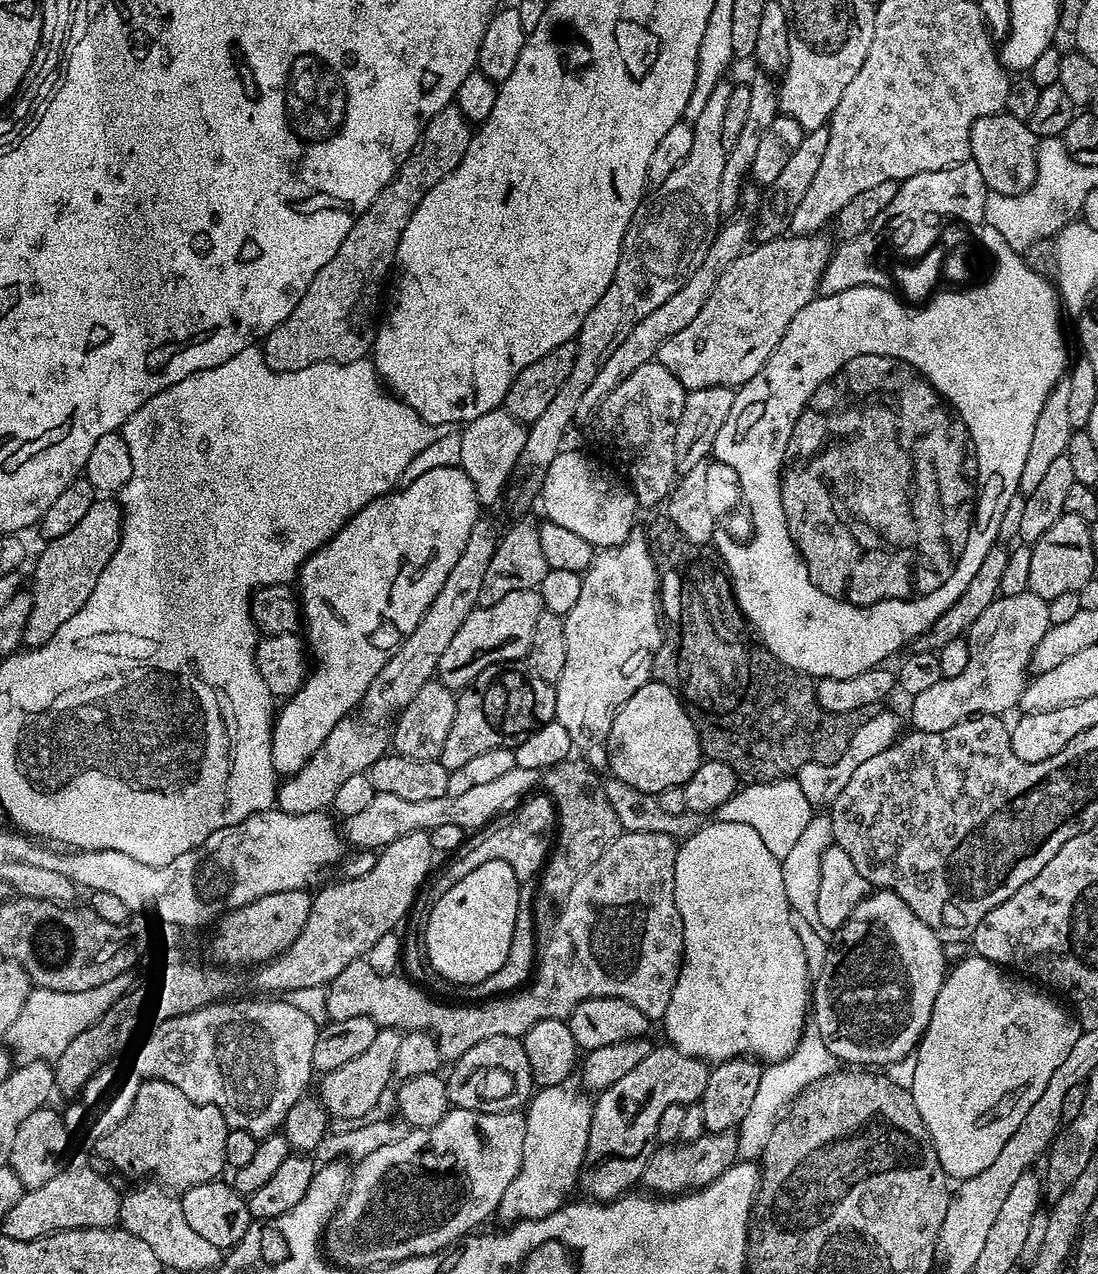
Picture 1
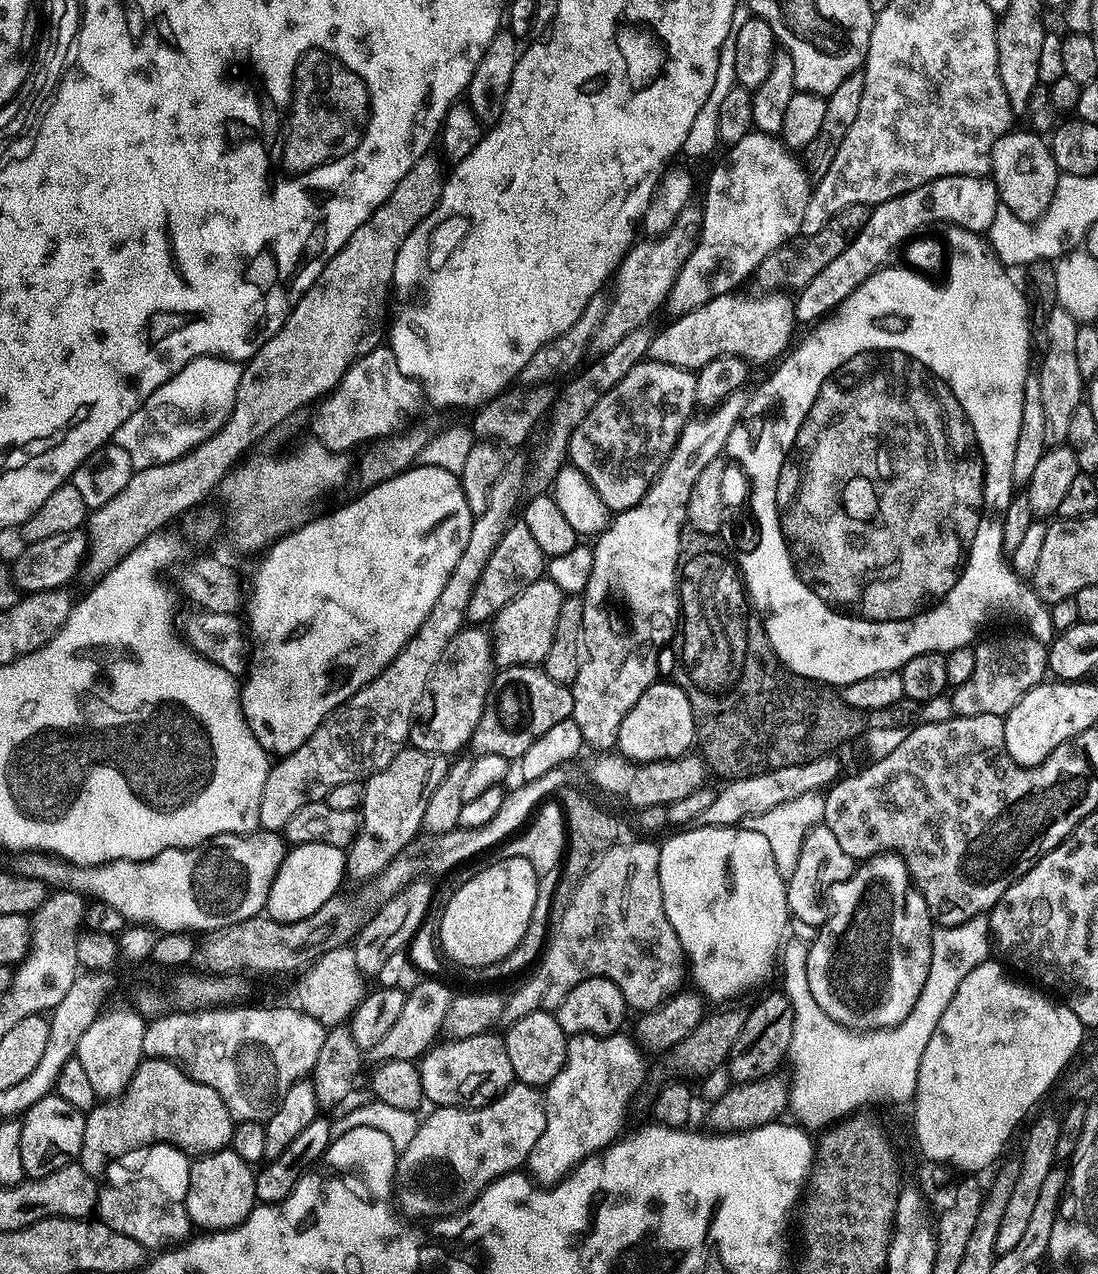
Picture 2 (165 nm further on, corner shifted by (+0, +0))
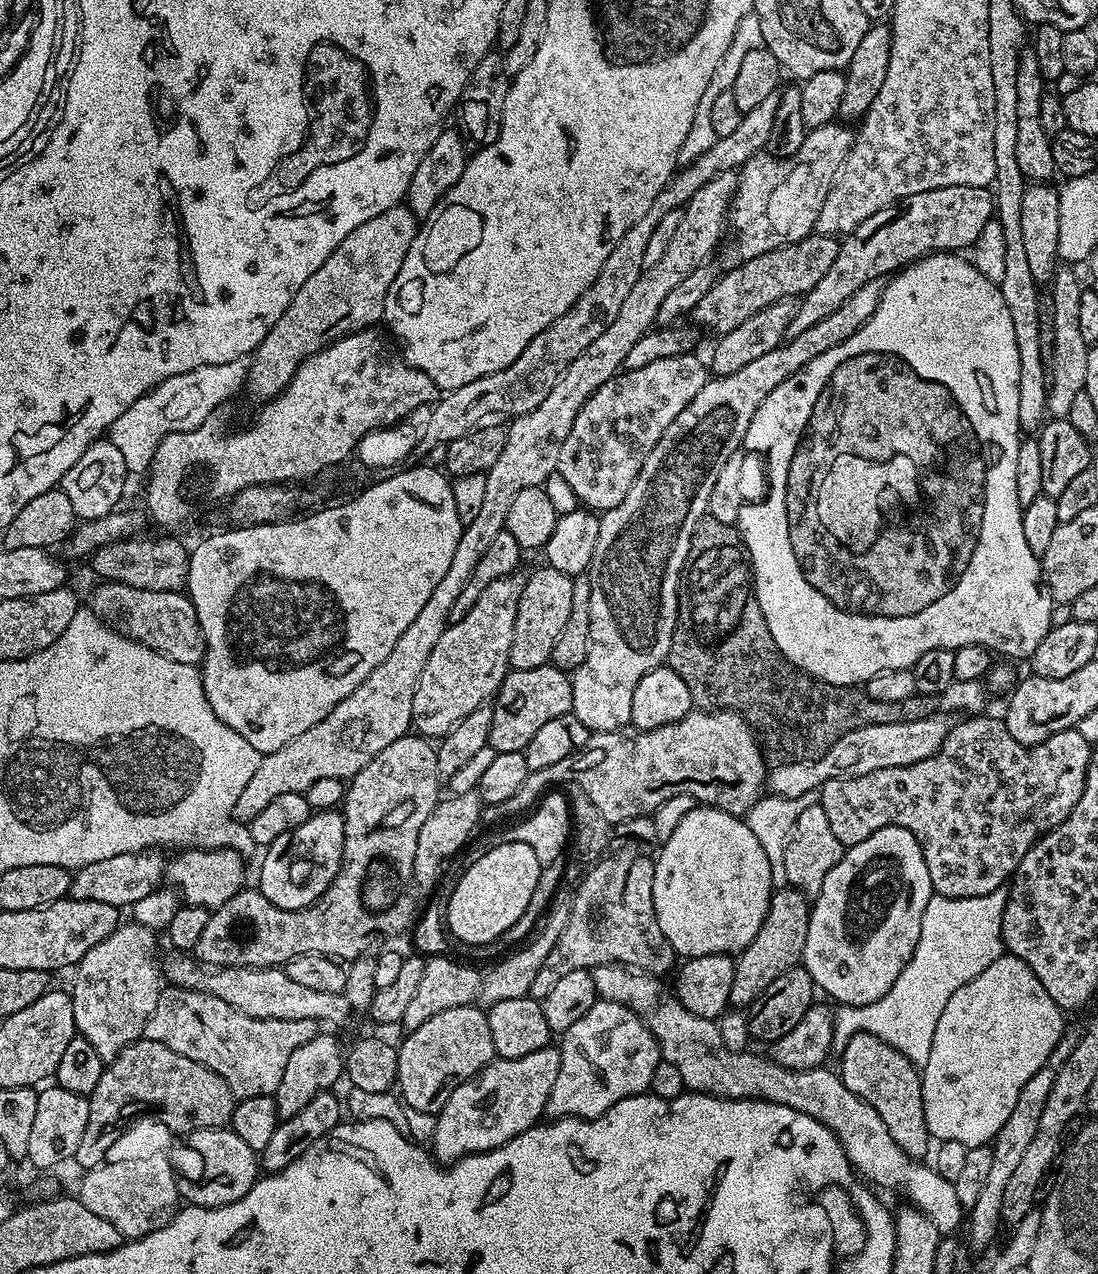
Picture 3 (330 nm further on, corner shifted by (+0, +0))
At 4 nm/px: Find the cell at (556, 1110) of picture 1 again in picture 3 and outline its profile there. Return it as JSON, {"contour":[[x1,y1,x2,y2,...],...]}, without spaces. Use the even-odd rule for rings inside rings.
{"contour":[[597,999,594,1006,590,1006,590,1010,586,1010,586,1014,582,1014,582,1018,578,1018,578,1022,574,1022,574,1026,570,1026,570,1030,566,1030,562,1034,562,1042,559,1041,560,1065,558,1066,558,1078,554,1081,554,1086,550,1090,550,1098,546,1109,547,1115,552,1118,563,1118,566,1116,579,1116,581,1120,594,1120,597,1116,603,1116,605,1112,610,1110,610,1106,614,1106,620,1100,625,1100,631,1096,639,1096,647,1093,652,1086,654,1078,654,1066,658,1066,661,1062,660,1047,657,1046,656,1040,652,1036,652,1032,646,1027,640,1015,634,1010,630,1010,626,1006,622,1006,618,1002,610,1002,609,1000]]}

